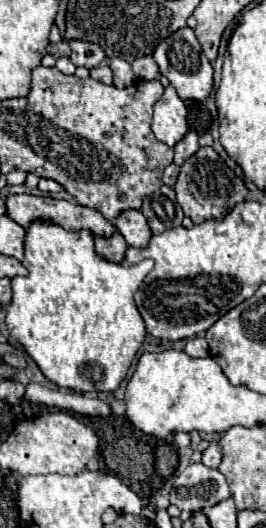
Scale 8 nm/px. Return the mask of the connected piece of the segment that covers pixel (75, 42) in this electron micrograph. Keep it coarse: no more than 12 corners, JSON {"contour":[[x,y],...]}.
{"contour":[[69,41],[71,61],[79,67],[99,67],[105,51],[97,43]]}

